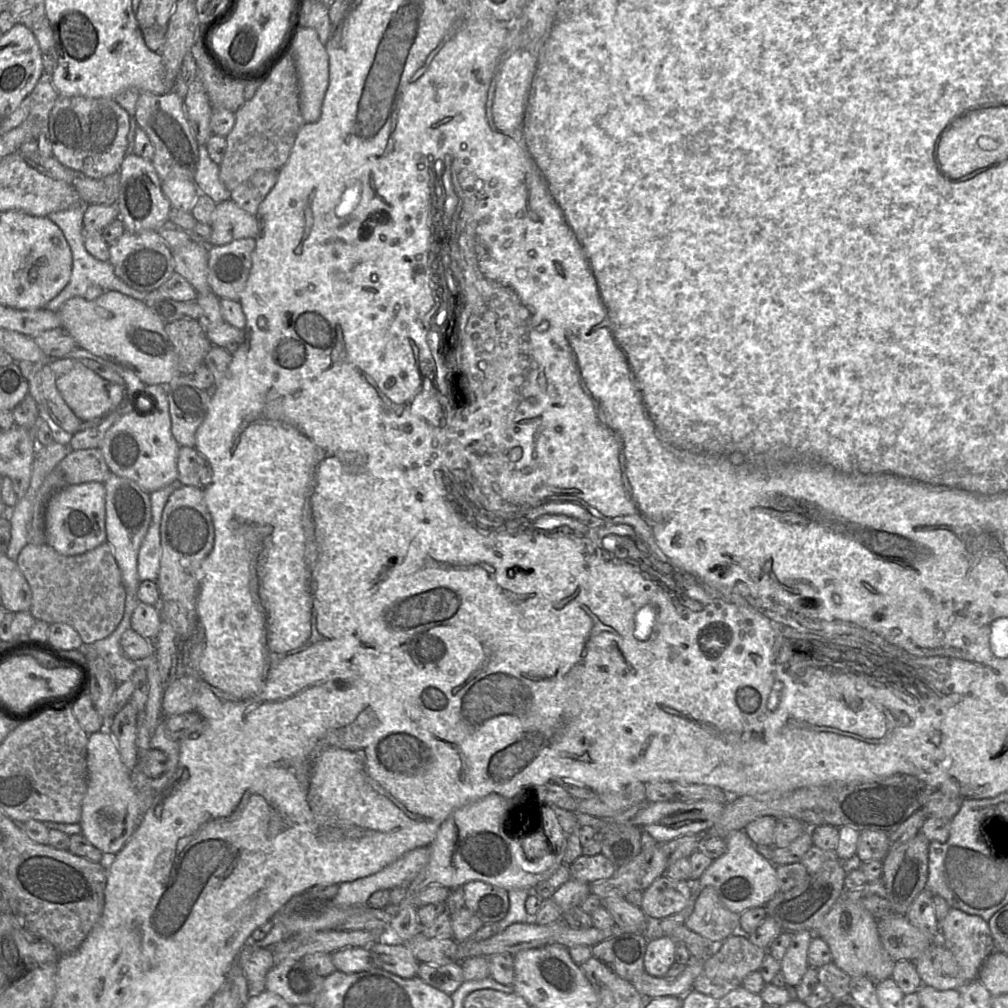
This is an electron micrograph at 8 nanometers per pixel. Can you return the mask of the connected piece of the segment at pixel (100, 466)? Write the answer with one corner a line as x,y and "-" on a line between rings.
100,448
71,451
59,463
66,484
104,483
112,474

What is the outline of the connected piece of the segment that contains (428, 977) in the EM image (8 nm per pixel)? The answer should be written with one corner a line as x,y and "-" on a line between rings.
421,962
418,966
417,976
447,994
452,994
465,981
460,962
446,965
430,965

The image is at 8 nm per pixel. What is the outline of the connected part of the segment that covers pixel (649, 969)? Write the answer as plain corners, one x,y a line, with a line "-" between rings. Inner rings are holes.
669,936
648,939
644,971
652,976
664,977
676,962
676,943
677,941

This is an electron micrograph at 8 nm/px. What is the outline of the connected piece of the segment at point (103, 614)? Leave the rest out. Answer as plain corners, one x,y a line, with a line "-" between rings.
108,542
76,556
61,555
46,543
27,544
15,562
30,586
30,613
36,620
70,625
84,644
107,638
120,624
127,592

